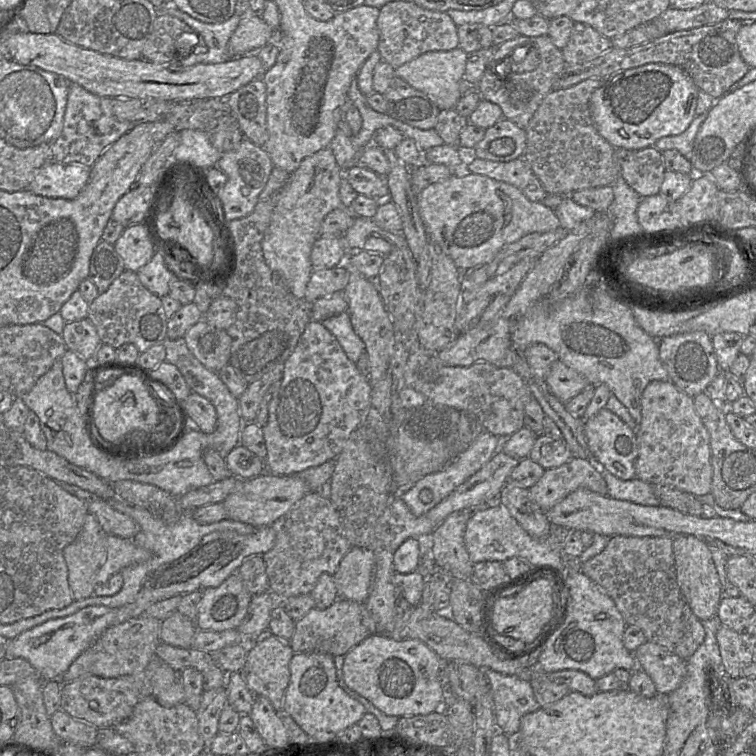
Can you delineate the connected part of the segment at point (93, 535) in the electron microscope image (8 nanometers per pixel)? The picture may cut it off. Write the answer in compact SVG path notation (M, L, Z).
M88 513L83 527L73 543L68 545L63 556L68 568L68 582L74 600L82 600L93 595L99 584L106 582L112 575L125 567L148 561L152 553L125 539L106 533L93 514Z

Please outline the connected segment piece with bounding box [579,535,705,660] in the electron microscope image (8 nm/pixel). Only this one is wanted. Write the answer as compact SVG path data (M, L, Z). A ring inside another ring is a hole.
M613 536L601 553L579 563L579 569L614 600L627 625L640 628L648 641L684 660L704 641L702 622L684 599L677 582L673 538Z

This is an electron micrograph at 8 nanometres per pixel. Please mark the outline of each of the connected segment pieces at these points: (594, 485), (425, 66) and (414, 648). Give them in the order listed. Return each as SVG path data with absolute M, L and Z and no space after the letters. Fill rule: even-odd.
M572 457L559 467L545 469L529 491L534 502L544 511L548 511L580 488L600 495L608 494L602 469L592 459Z
M460 47L449 51L426 52L396 68L395 76L427 94L439 110L453 109L462 96L460 82L463 80L467 57L468 54Z
M370 634L345 654L343 679L346 685L370 701L388 716L406 717L426 715L445 703L445 688L442 685L442 660L426 644L418 639L396 641L387 635Z

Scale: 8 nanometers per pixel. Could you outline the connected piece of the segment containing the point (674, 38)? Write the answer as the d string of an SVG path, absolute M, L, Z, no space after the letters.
M726 19L713 25L673 32L627 49L611 47L603 54L585 62L567 65L554 79L553 90L568 88L588 78L608 79L618 71L648 63L664 63L681 68L698 89L714 99L720 99L750 69L742 59L736 42L737 33L745 23L748 22Z

